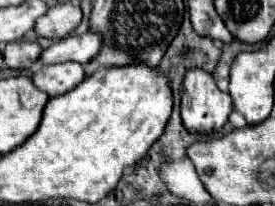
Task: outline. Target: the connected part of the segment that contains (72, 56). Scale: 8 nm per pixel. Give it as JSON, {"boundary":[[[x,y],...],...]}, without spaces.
{"boundary":[[[89,30],[83,36],[67,36],[59,42],[55,42],[53,46],[49,46],[43,54],[41,54],[41,62],[43,64],[57,64],[57,62],[67,62],[67,60],[75,60],[83,66],[87,66],[87,62],[91,62],[99,50],[103,46],[103,38],[99,32]]]}

